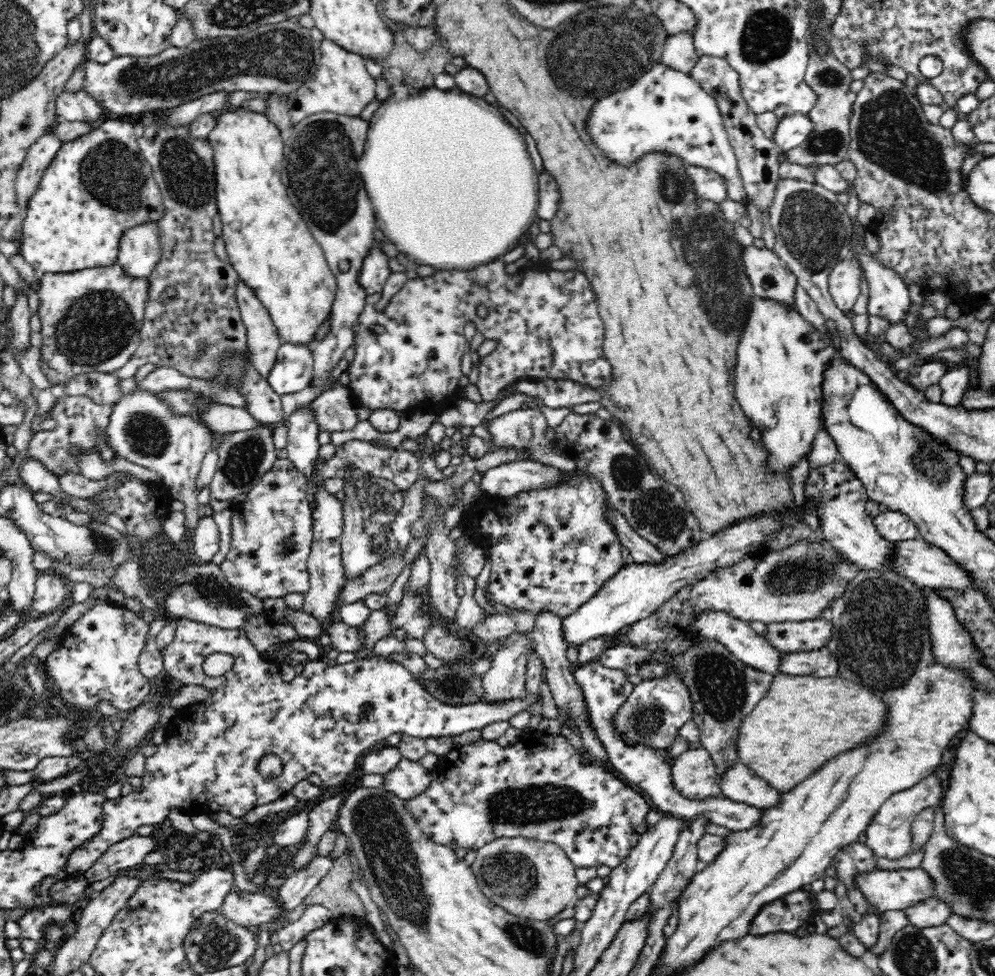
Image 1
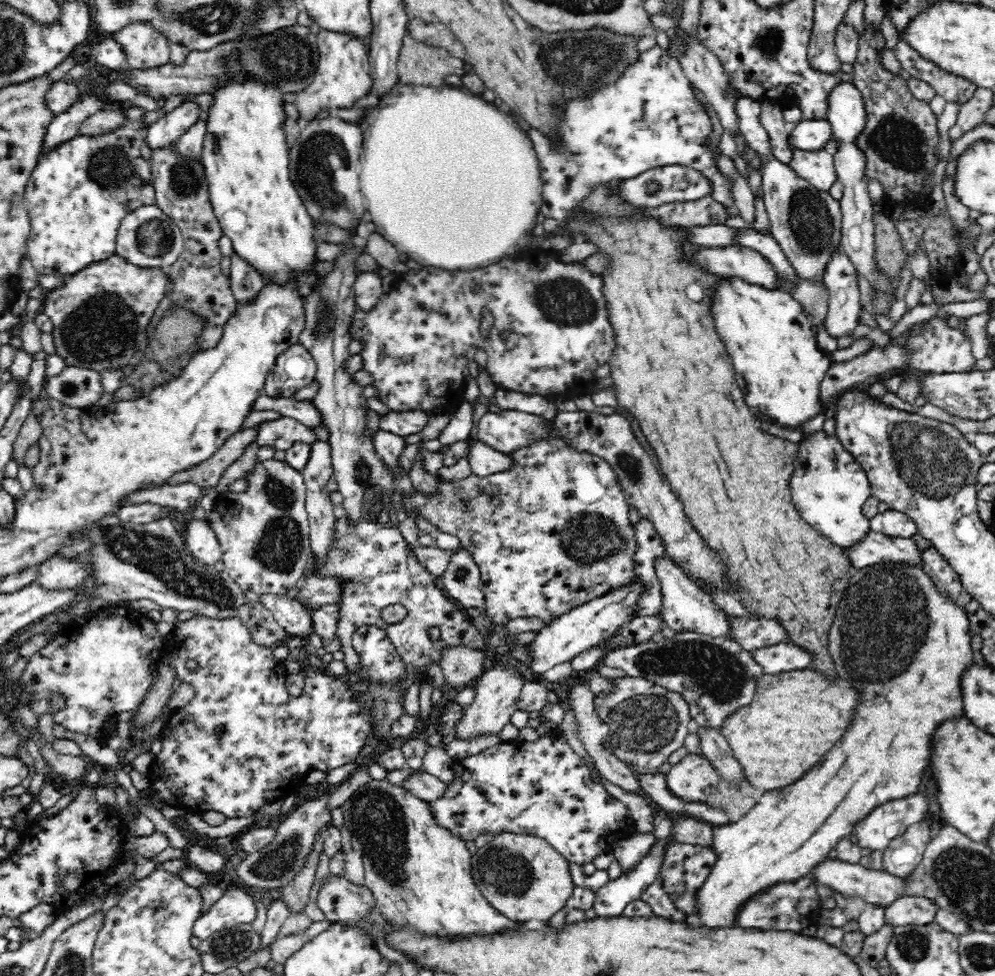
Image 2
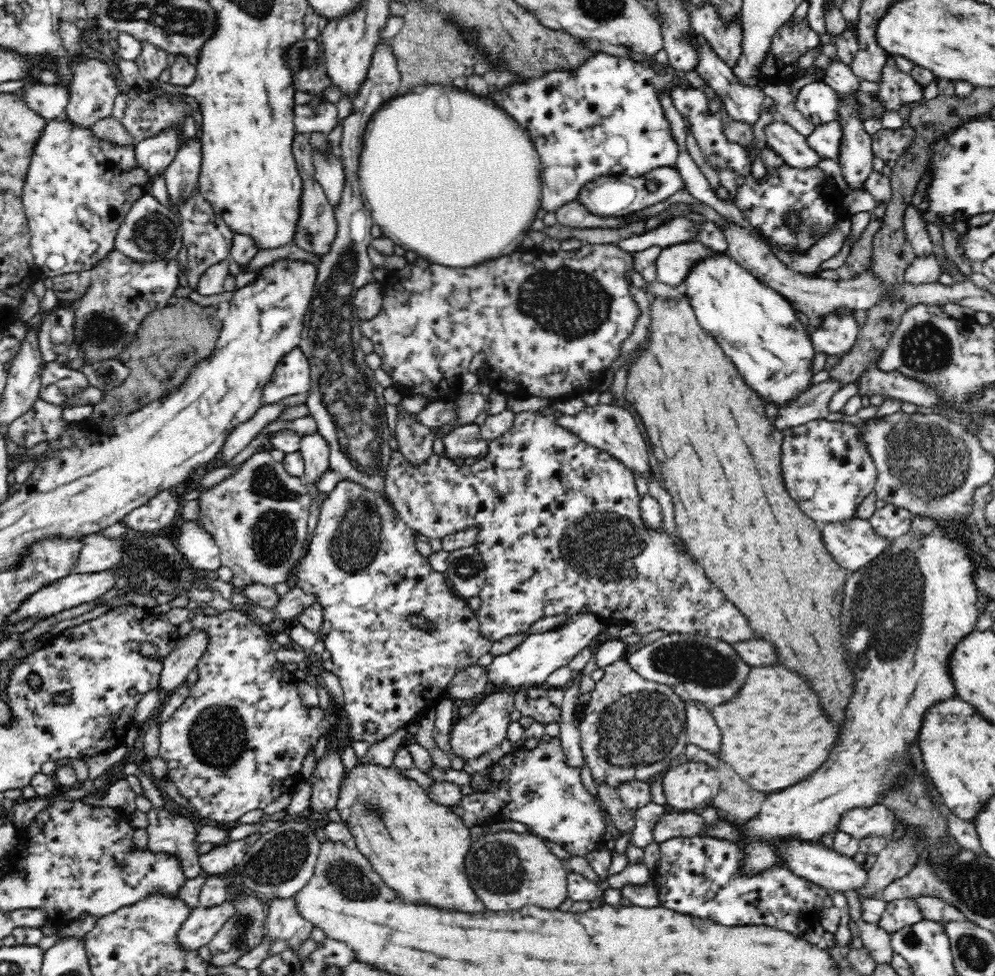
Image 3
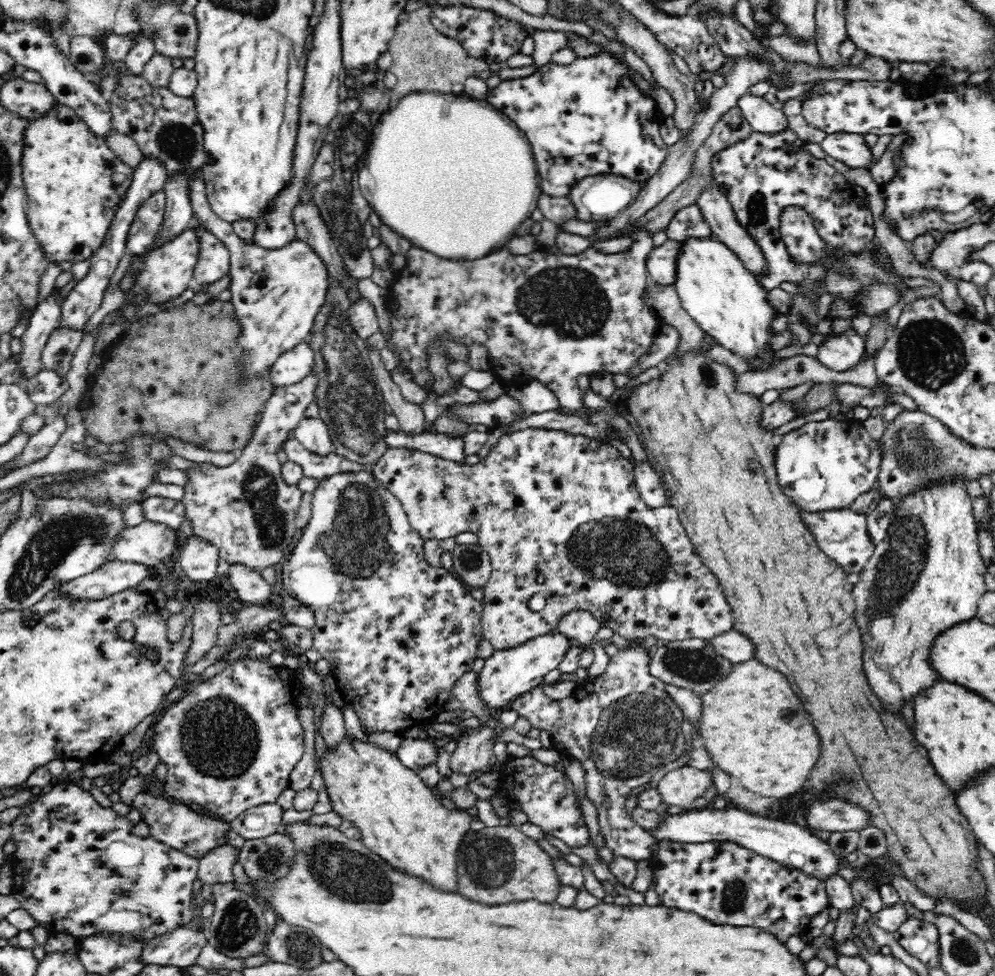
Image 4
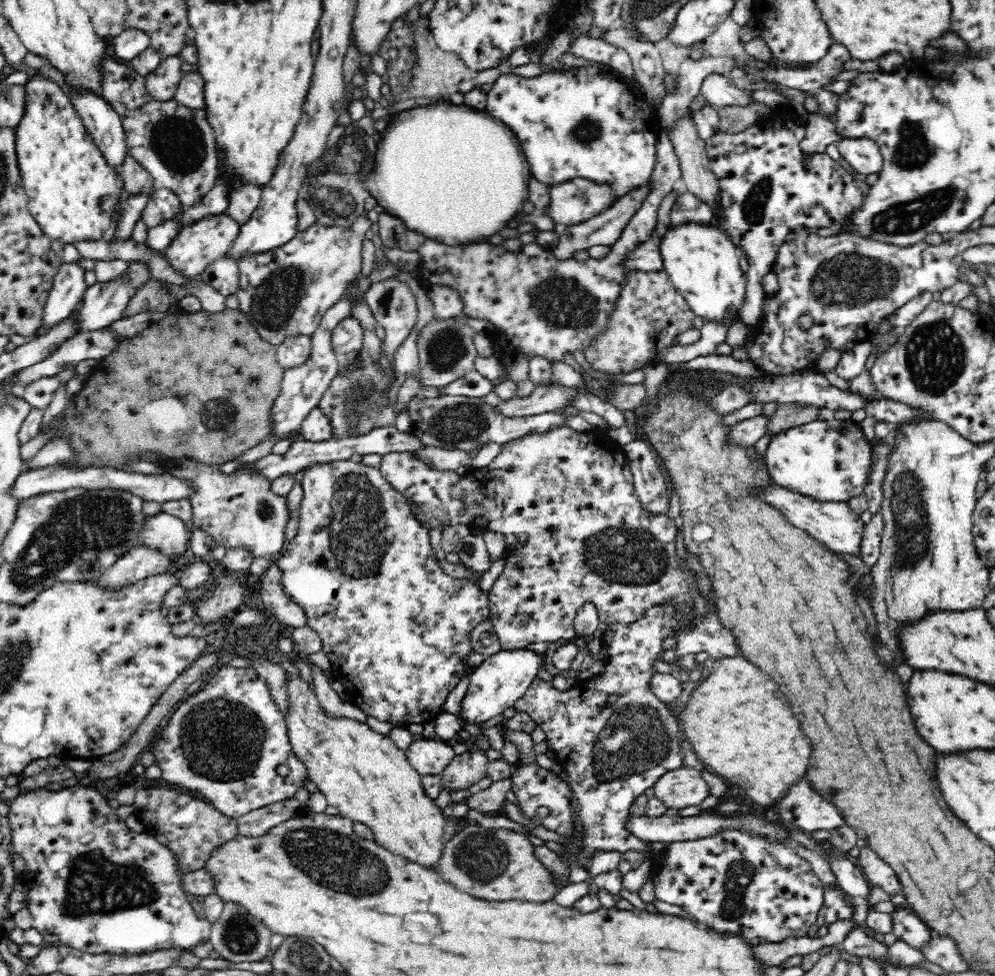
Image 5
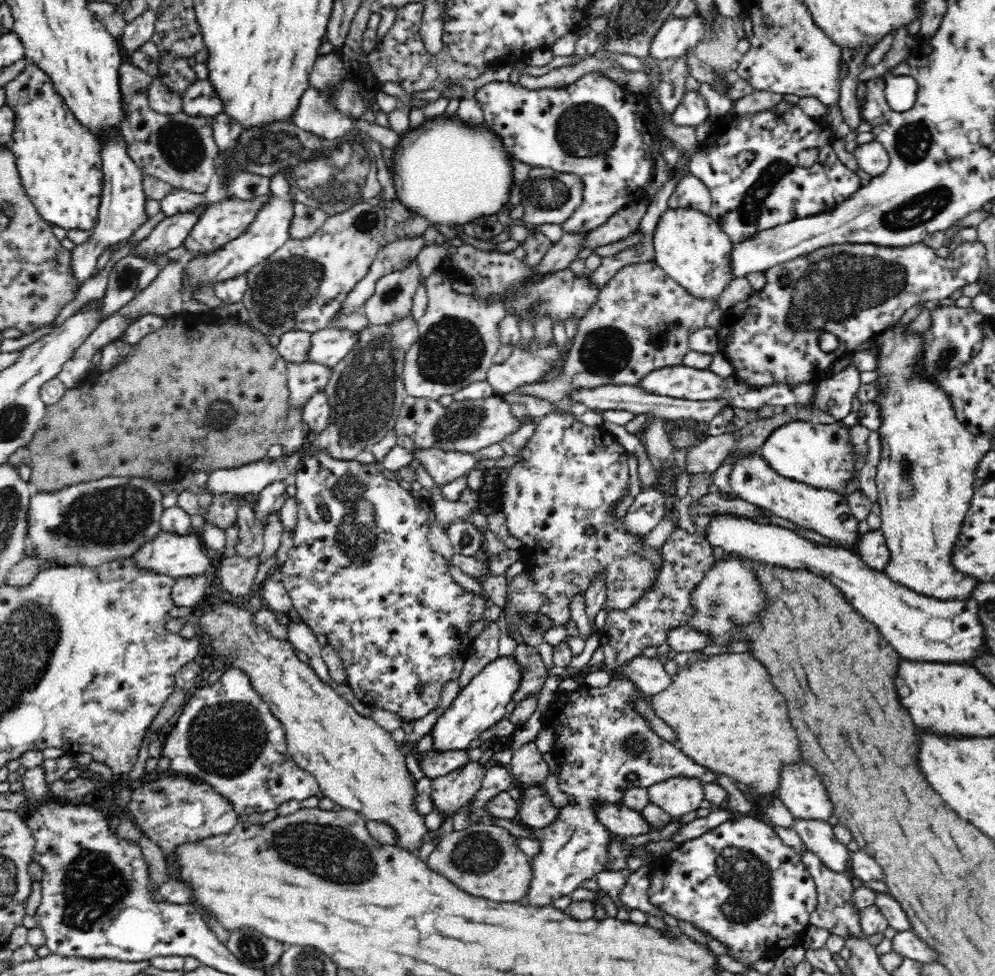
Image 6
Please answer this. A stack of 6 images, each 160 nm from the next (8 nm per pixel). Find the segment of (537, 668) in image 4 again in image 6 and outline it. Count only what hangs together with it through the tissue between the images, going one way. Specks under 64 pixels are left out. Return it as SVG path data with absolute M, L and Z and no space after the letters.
M502 656L496 658L492 662L489 662L476 676L472 677L472 680L461 689L460 694L454 700L454 703L442 714L432 731L429 733L432 737L432 753L444 754L452 753L453 751L466 750L469 747L472 740L480 738L482 732L486 732L488 728L494 726L496 722L504 718L506 714L506 706L513 700L513 694L516 688L519 687L521 679L521 670L519 666L516 666L514 659L511 656Z

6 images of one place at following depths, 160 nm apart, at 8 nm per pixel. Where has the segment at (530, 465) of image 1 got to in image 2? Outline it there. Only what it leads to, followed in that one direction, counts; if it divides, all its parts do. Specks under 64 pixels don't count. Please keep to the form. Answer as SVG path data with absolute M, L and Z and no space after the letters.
M469 436L466 444L468 444L468 460L471 470L480 477L500 472L511 465L511 460L506 453L494 450L479 438Z

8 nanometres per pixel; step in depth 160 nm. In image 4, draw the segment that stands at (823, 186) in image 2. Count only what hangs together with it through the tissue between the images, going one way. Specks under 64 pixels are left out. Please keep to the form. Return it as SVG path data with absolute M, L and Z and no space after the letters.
M748 92L738 98L737 106L741 108L753 131L775 133L789 126L788 119L780 107L770 104L763 96Z

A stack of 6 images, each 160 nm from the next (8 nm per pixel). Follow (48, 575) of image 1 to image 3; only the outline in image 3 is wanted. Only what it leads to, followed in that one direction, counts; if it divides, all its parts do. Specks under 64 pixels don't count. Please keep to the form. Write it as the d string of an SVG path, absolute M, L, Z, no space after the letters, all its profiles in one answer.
M92 533L84 538L80 564L74 566L74 573L100 572L118 566L126 558L124 538L108 538L101 533Z

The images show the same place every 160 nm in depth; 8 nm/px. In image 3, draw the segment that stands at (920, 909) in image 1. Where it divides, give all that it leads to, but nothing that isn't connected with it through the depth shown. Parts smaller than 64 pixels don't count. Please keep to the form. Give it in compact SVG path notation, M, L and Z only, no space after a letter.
M904 898L887 902L878 923L884 930L893 933L904 926L920 922L922 918L922 913L915 902L910 898Z

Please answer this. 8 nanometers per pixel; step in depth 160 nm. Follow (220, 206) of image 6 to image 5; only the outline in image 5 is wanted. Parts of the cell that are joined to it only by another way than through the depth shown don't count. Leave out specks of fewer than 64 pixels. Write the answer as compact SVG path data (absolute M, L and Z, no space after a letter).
M230 213L213 214L198 220L180 230L167 248L171 266L192 277L204 273L214 262L221 260L231 249L234 240L239 236L241 224Z

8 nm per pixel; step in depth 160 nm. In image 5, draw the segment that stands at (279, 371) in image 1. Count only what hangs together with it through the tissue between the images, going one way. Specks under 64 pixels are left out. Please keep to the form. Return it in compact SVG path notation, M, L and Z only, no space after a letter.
M292 335L275 346L275 358L282 367L288 370L307 362L312 349L311 335Z

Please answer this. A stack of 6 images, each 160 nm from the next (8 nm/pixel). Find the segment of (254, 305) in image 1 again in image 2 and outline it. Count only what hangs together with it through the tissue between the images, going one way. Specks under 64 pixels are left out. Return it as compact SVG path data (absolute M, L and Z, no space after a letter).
M234 253L230 256L230 283L236 301L246 302L256 298L260 288L264 286L262 274L248 260Z

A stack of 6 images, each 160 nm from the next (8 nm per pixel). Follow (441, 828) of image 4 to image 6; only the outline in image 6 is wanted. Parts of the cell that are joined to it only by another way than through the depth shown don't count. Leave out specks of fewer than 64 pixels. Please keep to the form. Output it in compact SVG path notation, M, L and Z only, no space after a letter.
M232 601L216 602L212 606L204 606L197 621L200 632L208 636L216 658L226 668L241 670L248 677L261 702L268 706L272 717L281 722L292 761L317 779L320 796L328 796L343 809L362 813L369 821L390 823L396 827L398 834L399 842L396 848L404 848L417 854L425 843L424 835L429 830L424 823L424 816L415 811L413 798L416 786L406 771L405 756L402 756L401 748L391 734L370 717L358 714L342 693L332 687L332 683L324 681L314 667L298 658L296 649L287 638L276 638L268 630L254 623L254 613L250 609L232 604Z

